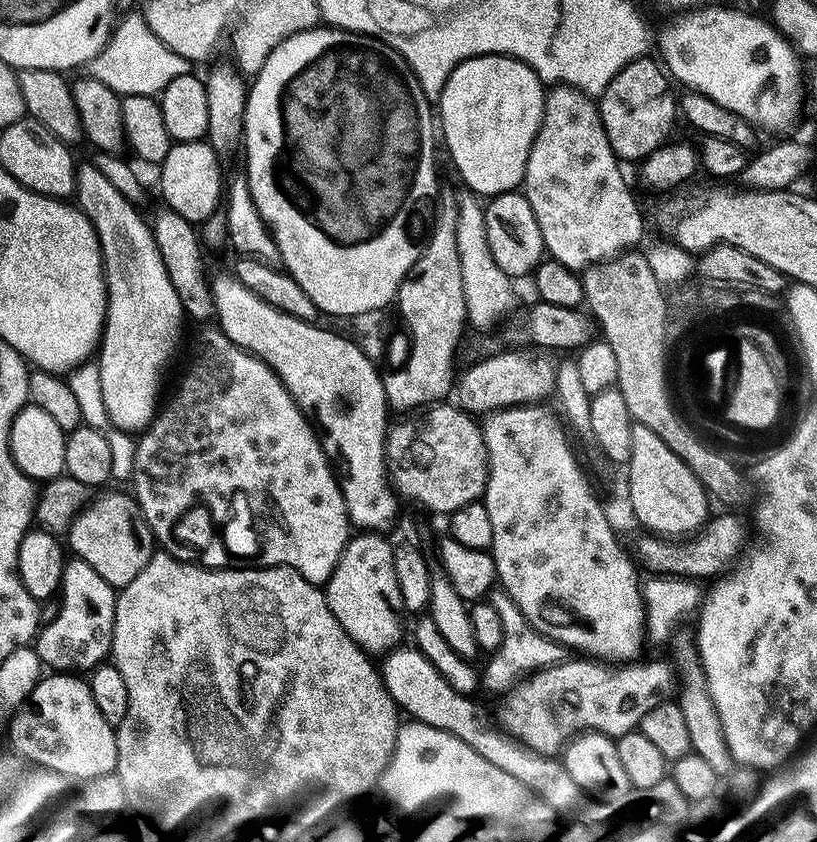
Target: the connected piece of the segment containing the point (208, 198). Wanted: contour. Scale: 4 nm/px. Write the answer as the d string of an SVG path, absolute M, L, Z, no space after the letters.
M207 139L173 143L164 160L158 164L160 192L164 195L163 203L167 207L173 208L178 214L182 214L182 218L189 220L193 226L210 219L217 209L221 207L222 193L226 188L226 176L220 173L220 160L221 157L213 150Z

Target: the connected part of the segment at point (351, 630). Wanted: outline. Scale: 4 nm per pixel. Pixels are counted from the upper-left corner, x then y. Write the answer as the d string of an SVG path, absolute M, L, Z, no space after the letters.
M364 530L356 535L349 539L327 584L323 585L324 597L330 606L330 614L338 618L342 630L346 630L359 648L369 654L388 654L401 643L402 605L394 574L394 544L384 537L387 535L376 530Z

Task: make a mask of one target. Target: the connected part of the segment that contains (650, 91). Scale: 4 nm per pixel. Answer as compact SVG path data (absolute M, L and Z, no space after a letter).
M651 55L639 56L634 62L630 62L622 70L618 70L618 74L614 74L614 78L610 78L604 93L598 97L598 107L602 126L606 130L606 138L614 150L617 160L621 162L627 162L627 160L639 162L650 154L654 154L654 150L661 148L669 139L672 119L678 116L677 101L674 96L672 100L671 94L668 93L669 77L666 75L665 69L655 59L653 59L654 61L652 59Z

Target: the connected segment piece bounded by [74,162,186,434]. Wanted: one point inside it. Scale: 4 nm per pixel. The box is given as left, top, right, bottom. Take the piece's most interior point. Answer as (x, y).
(143, 326)

